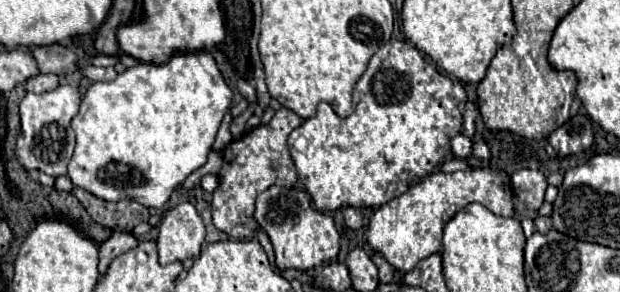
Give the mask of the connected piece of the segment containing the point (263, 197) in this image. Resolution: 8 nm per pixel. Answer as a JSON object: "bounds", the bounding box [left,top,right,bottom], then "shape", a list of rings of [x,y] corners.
{"bounds":[254,187,340,271],"shape":[[[286,187],[266,189],[256,199],[254,219],[268,233],[268,237],[274,245],[276,263],[280,269],[308,271],[308,269],[320,267],[322,263],[326,263],[330,259],[336,259],[336,255],[340,251],[340,235],[334,227],[332,217],[316,211],[310,205],[310,197],[304,191],[286,189]]]}

